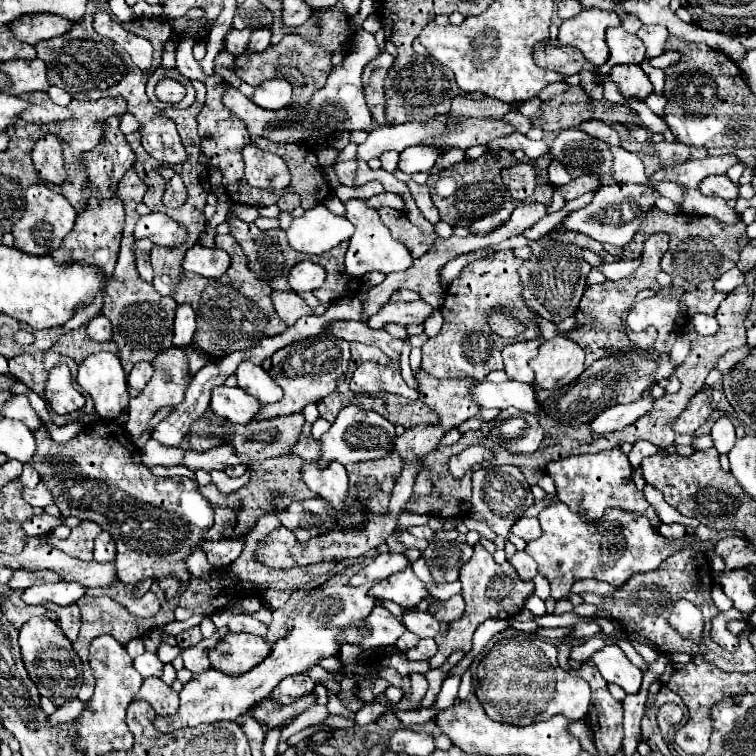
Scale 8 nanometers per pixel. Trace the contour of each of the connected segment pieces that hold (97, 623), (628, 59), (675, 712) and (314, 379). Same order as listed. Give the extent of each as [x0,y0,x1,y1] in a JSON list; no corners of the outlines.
[[72,586,178,662],[600,26,646,74],[658,703,683,739],[254,334,350,422]]

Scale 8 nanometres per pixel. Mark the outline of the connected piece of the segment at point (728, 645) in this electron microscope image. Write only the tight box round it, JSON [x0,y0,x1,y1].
[710,608,742,652]

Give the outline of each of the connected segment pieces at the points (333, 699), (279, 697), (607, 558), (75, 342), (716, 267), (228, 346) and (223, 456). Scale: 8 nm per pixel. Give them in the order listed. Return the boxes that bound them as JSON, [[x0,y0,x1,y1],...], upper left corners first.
[[326,692,354,718],[272,674,316,704],[526,502,714,600],[52,326,118,364],[622,208,746,318],[172,236,286,358],[184,444,242,472]]

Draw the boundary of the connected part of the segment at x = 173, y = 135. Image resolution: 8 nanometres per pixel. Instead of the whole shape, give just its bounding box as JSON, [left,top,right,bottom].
[36,14,188,164]

